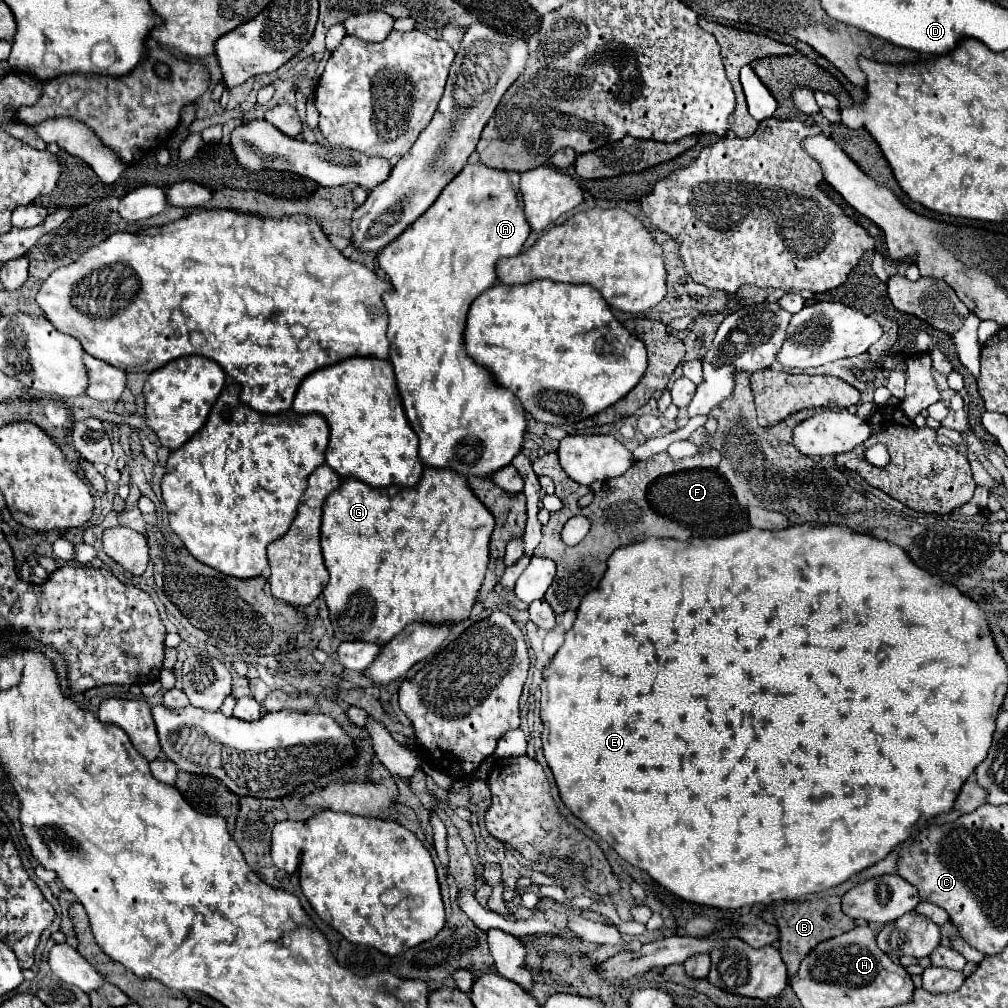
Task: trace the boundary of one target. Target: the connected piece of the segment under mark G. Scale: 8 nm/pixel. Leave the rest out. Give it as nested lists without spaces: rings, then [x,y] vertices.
[[[425,469],[423,477],[419,481],[417,487],[383,487],[383,489],[373,489],[357,479],[345,479],[341,485],[341,491],[333,491],[323,507],[323,523],[321,523],[321,549],[323,549],[323,561],[325,567],[331,575],[327,587],[323,589],[323,597],[329,609],[329,617],[333,623],[333,633],[339,641],[367,641],[367,643],[375,643],[379,647],[387,645],[397,633],[401,633],[409,623],[415,621],[423,621],[427,625],[455,625],[461,623],[469,617],[481,585],[483,585],[483,577],[485,577],[485,569],[487,569],[487,561],[489,561],[489,539],[491,539],[491,531],[495,527],[495,519],[491,517],[489,509],[471,493],[471,489],[467,489],[467,481],[465,477],[459,477],[455,473],[447,473],[447,469]]]

